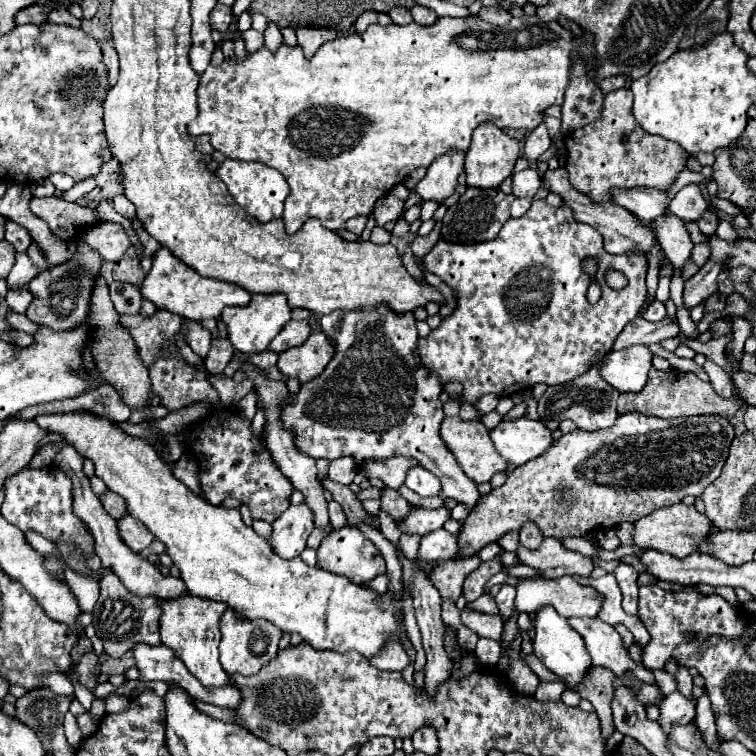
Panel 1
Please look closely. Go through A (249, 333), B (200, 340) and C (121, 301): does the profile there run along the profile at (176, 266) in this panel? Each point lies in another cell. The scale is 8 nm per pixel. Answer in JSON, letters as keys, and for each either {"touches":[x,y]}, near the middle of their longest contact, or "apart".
{"A":{"touches":[235,305]},"B":{"touches":[193,319]},"C":{"touches":[140,293]}}

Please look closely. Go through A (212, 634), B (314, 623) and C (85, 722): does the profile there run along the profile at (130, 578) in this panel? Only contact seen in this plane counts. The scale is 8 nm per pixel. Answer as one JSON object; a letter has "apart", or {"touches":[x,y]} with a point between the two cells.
{"A":{"touches":[172,598]},"B":{"touches":[76,450]},"C":"apart"}

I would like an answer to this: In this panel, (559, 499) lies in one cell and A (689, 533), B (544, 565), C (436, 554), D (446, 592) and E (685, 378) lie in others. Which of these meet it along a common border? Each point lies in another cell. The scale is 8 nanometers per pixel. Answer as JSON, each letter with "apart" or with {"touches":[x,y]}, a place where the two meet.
{"A":{"touches":[657,510]},"B":{"touches":[554,537]},"C":{"touches":[459,547]},"D":{"touches":[466,555]},"E":{"touches":[673,417]}}

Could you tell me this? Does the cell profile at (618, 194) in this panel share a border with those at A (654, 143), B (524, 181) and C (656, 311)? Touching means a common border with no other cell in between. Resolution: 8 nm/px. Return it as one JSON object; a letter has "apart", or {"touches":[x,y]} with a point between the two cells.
{"A":{"touches":[633,187]},"B":"apart","C":"apart"}

